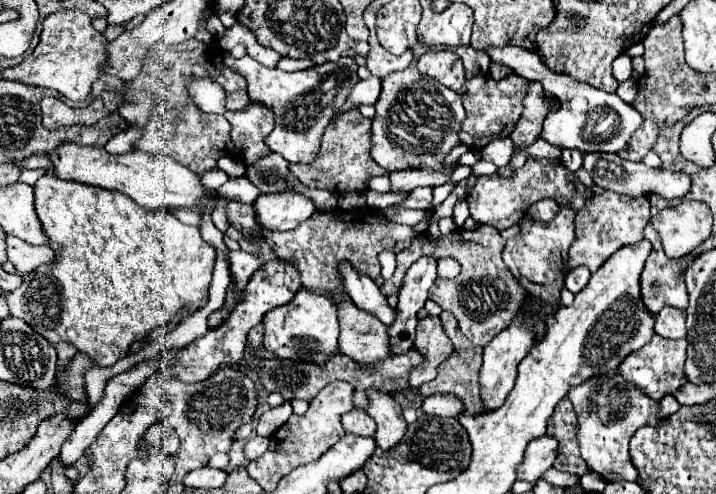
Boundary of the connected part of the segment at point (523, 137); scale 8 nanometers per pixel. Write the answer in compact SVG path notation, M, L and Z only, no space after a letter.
M530 82L526 100L524 100L524 112L514 128L514 132L510 134L512 142L516 144L516 154L526 150L528 146L532 146L540 132L542 132L542 122L546 118L546 114L550 112L550 106L554 102L550 102L550 98L546 98L542 86L538 82Z

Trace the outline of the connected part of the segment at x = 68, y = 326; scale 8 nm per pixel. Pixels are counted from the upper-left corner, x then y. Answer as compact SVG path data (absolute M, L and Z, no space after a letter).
M46 154L30 156L30 158L19 162L18 165L25 169L42 168L46 171L45 175L34 184L34 192L36 192L36 214L38 214L38 218L40 218L40 222L44 226L44 232L50 236L50 246L56 250L58 260L54 264L42 268L42 272L38 270L36 274L26 274L24 276L24 284L18 290L14 290L14 292L8 294L8 308L10 308L10 314L12 316L22 318L24 322L28 322L38 334L42 334L44 338L48 338L48 342L56 344L60 340L66 340L66 342L74 344L76 350L88 354L94 360L94 364L98 364L98 366L112 366L118 360L122 360L124 356L128 356L132 342L144 340L150 330L154 330L158 326L164 326L170 320L178 320L176 318L178 316L178 310L184 304L190 302L194 308L206 306L206 302L208 302L208 286L210 286L210 280L212 280L212 268L214 268L216 252L214 252L214 248L208 242L202 240L198 228L186 226L186 224L178 222L178 218L172 216L172 214L168 214L168 212L148 212L148 210L140 208L130 196L126 196L122 192L104 190L104 188L98 188L98 186L88 186L88 184L74 182L74 180L62 180L62 178L56 176L54 164L52 164L52 160Z

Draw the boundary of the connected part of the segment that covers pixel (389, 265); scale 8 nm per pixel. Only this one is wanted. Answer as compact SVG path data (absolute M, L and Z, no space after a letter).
M384 252L380 254L380 264L382 264L382 276L384 278L390 278L394 274L394 268L396 268L396 258L392 252Z

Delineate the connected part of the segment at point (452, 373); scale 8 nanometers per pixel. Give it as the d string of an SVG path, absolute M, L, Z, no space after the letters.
M442 312L440 320L444 322L444 330L448 330L448 336L454 342L454 352L450 354L448 360L444 360L438 366L438 376L432 382L422 384L416 392L422 394L422 396L450 392L450 394L454 394L456 398L460 398L464 402L468 414L480 414L480 410L484 410L484 402L480 398L480 382L478 382L480 380L480 368L482 368L482 346L474 346L472 342L468 342L468 338L464 338L456 318L450 312Z

